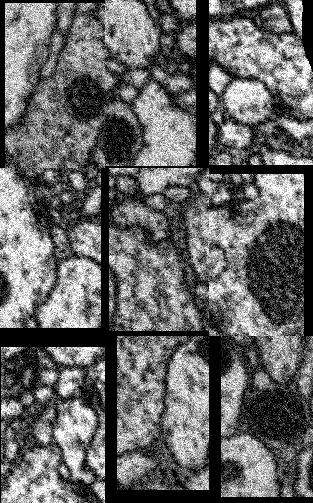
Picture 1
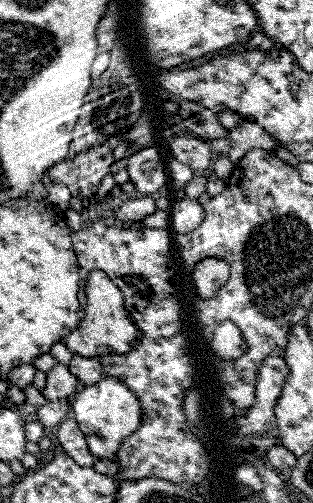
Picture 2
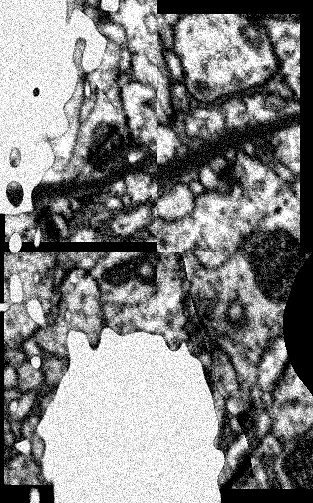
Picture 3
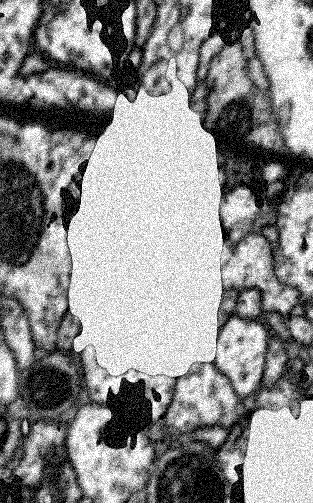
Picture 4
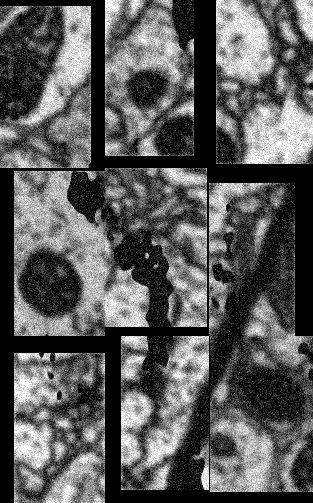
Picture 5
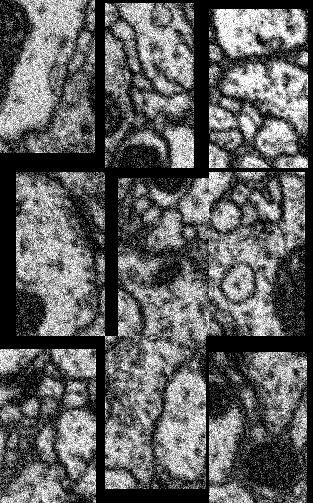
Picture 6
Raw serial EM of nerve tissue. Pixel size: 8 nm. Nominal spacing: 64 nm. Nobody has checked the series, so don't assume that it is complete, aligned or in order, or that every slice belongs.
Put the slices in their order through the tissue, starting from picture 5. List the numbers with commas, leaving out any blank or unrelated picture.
5, 1, 6, 4, 3, 2

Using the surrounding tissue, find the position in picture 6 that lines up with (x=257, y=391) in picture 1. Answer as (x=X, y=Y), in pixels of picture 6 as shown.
(x=254, y=440)

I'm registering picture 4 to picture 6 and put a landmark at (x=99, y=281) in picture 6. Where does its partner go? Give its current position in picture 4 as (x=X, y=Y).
(x=267, y=237)

